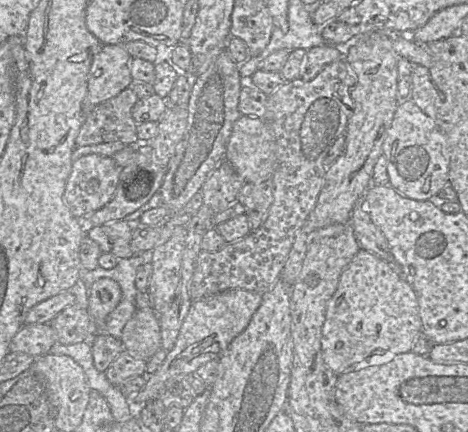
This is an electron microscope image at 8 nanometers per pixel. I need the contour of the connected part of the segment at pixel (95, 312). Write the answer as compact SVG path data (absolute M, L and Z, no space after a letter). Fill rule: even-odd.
M101 278L93 283L89 291L89 307L98 333L106 332L106 318L119 304L122 297L120 285L111 278Z

